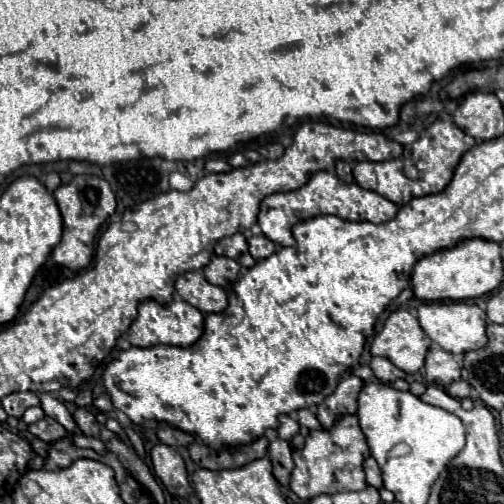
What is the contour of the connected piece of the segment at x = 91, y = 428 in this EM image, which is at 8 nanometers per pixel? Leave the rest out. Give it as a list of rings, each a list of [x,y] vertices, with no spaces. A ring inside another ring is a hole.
[[[76,408],[74,412],[74,420],[78,424],[78,428],[86,434],[86,436],[98,436],[100,432],[100,424],[96,422],[94,414],[88,408]]]

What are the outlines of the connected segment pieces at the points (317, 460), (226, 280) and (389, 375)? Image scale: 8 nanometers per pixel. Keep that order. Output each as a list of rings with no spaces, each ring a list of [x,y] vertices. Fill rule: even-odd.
[[[356,414],[340,416],[332,428],[310,430],[302,448],[294,452],[294,470],[290,488],[302,500],[316,498],[320,494],[338,494],[338,492],[360,492],[368,486],[364,474],[364,460],[370,456],[368,444],[358,424]]]
[[[214,256],[210,260],[210,264],[204,268],[204,276],[210,284],[216,284],[224,290],[230,290],[236,280],[238,280],[238,274],[240,274],[240,264],[232,258],[220,258],[220,256]]]
[[[372,358],[370,368],[372,368],[372,372],[374,372],[374,376],[378,380],[388,382],[388,384],[392,384],[398,378],[402,378],[402,380],[406,378],[406,372],[400,370],[400,368],[396,368],[388,358]]]

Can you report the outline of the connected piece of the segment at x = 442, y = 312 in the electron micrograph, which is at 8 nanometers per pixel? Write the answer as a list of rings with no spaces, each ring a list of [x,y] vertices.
[[[430,302],[422,304],[418,308],[418,320],[422,330],[434,340],[442,350],[450,354],[466,354],[470,350],[480,350],[488,344],[486,338],[486,312],[478,308],[476,304],[464,304],[464,302]]]

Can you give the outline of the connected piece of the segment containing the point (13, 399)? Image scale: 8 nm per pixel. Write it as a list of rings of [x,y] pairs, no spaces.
[[[12,392],[2,400],[2,408],[6,410],[6,414],[16,416],[16,418],[22,418],[22,414],[28,408],[38,406],[38,404],[40,404],[40,398],[34,392]]]

